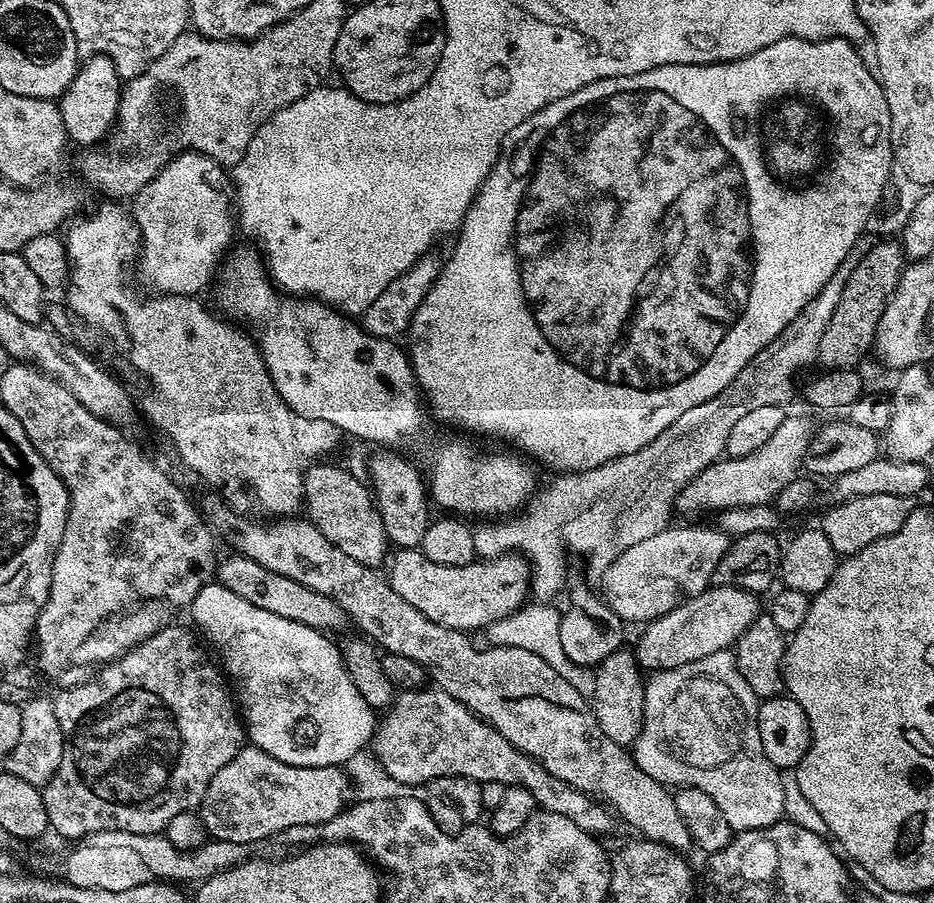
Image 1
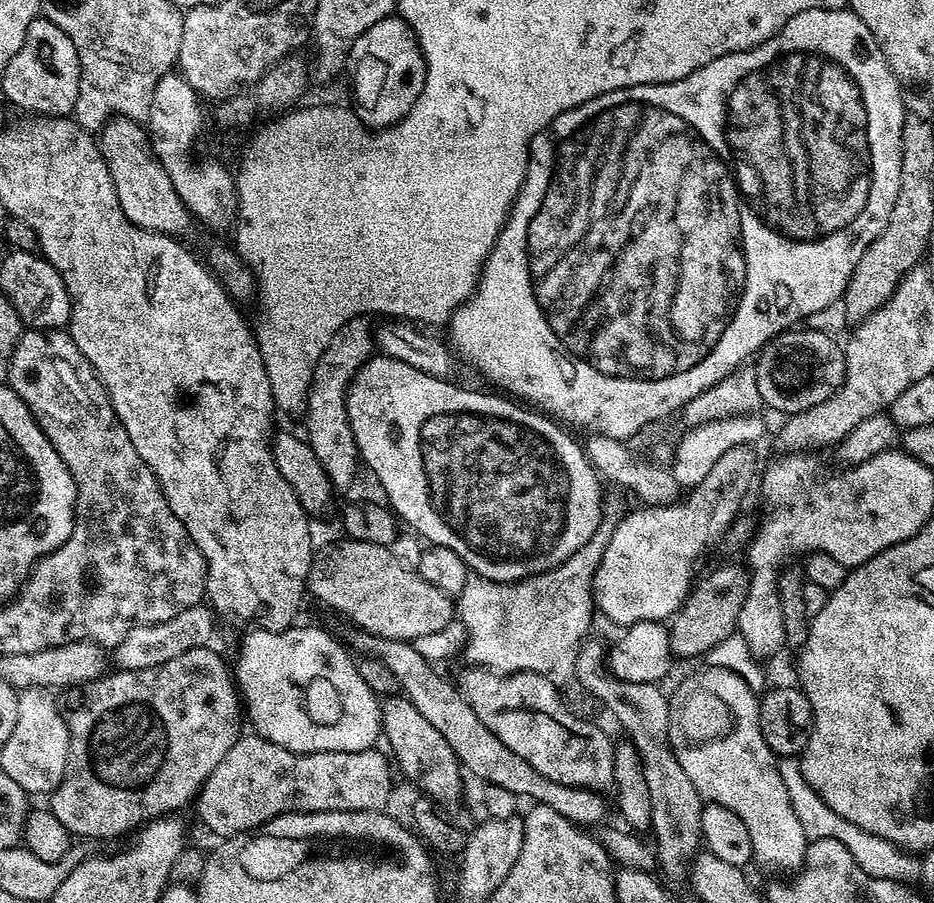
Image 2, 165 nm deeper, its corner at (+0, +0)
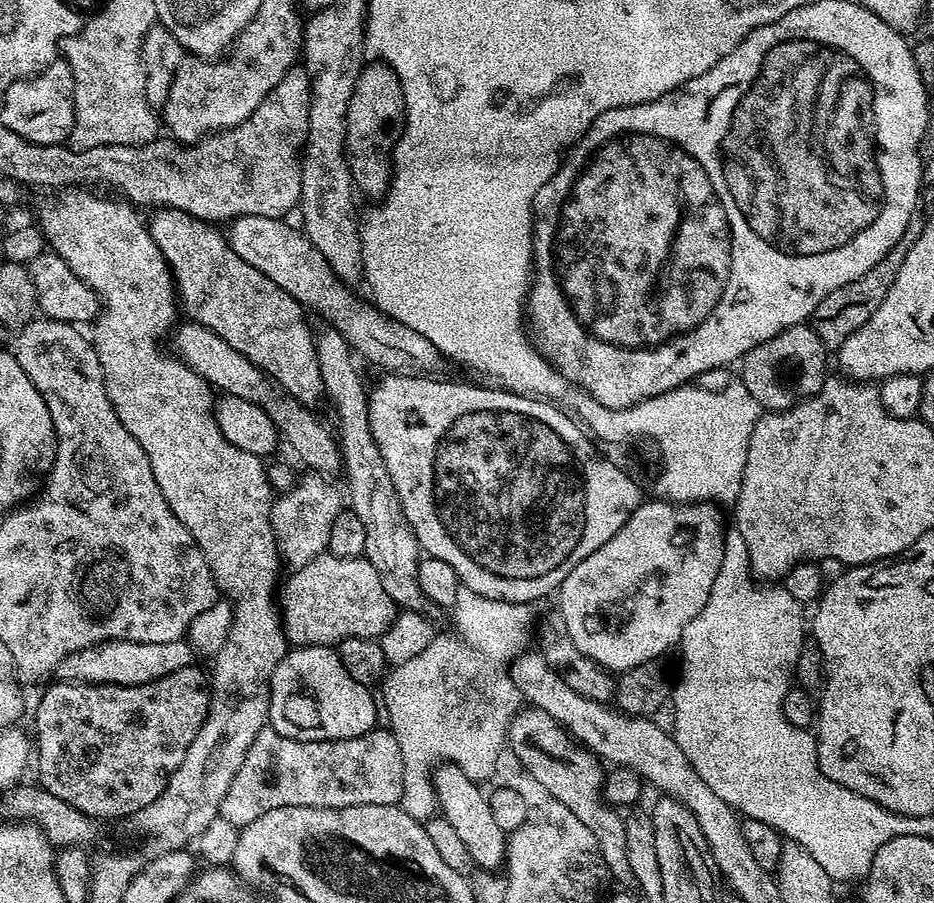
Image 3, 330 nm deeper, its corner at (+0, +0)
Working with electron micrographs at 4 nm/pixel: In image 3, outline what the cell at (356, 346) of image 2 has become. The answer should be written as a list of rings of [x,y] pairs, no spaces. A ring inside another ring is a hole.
[[[308,472],[304,477],[297,479],[294,487],[288,491],[283,491],[274,501],[271,508],[271,528],[275,535],[276,545],[280,551],[285,565],[289,569],[295,570],[313,561],[314,558],[327,551],[329,546],[330,534],[333,533],[334,519],[343,511],[344,500],[340,491],[321,473]]]

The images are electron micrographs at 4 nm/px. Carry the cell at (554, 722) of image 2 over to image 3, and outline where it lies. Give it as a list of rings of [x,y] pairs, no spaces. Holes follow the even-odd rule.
[[[531,706],[521,707],[512,718],[512,725],[508,728],[509,746],[522,762],[522,766],[531,775],[546,786],[553,799],[568,807],[570,814],[574,814],[598,838],[598,850],[602,850],[602,858],[606,858],[611,879],[617,880],[617,885],[628,886],[633,883],[626,858],[626,826],[625,817],[603,800],[603,784],[606,775],[601,761],[597,757],[582,750],[572,736],[565,731],[550,714]]]

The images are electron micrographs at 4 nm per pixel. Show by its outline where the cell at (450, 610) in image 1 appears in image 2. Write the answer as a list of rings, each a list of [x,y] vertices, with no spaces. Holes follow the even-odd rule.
[[[340,538],[337,544],[328,544],[317,551],[312,557],[312,565],[308,571],[306,592],[313,596],[324,608],[345,616],[349,625],[358,627],[382,638],[391,640],[407,640],[413,642],[423,635],[432,634],[442,629],[454,619],[454,600],[438,586],[430,586],[420,577],[420,573],[408,568],[392,553],[391,547],[370,542],[358,542],[347,538]]]

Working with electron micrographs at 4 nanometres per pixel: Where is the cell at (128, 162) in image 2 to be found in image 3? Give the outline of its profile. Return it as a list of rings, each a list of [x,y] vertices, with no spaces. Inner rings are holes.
[[[157,207],[156,212],[152,217],[147,217],[146,223],[148,226],[148,233],[154,238],[154,242],[158,246],[158,250],[164,256],[165,262],[168,264],[169,270],[172,272],[172,280],[176,283],[176,295],[178,297],[179,307],[182,309],[189,321],[196,321],[202,326],[213,331],[214,334],[219,336],[227,342],[234,350],[238,350],[239,354],[245,355],[246,358],[258,367],[282,388],[288,395],[292,396],[294,399],[300,401],[301,403],[312,406],[316,399],[323,397],[325,395],[326,389],[324,383],[322,382],[322,370],[318,370],[318,354],[316,353],[316,336],[314,335],[314,328],[308,325],[309,317],[306,315],[306,309],[304,305],[299,304],[293,296],[286,294],[286,290],[282,290],[282,286],[278,286],[274,282],[270,282],[270,278],[266,278],[266,274],[262,274],[258,270],[254,270],[254,266],[250,266],[250,262],[242,262],[242,258],[238,258],[238,254],[234,254],[234,250],[228,244],[228,237],[223,231],[220,232],[219,227],[213,226],[207,220],[198,220],[195,216],[186,214],[182,210],[177,208],[163,208]]]

